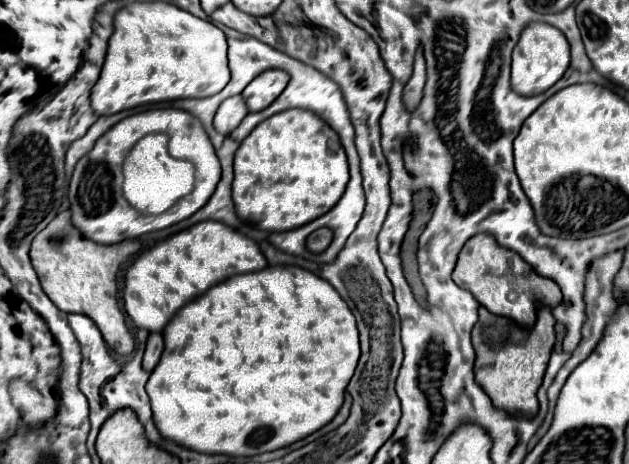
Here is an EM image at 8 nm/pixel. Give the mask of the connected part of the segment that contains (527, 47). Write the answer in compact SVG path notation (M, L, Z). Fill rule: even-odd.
M530 22L522 30L520 40L512 52L512 78L510 78L512 90L522 96L542 94L562 78L568 66L570 66L570 44L566 36L546 22Z

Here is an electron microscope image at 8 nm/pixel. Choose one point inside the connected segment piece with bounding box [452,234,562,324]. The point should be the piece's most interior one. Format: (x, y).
(499, 279)

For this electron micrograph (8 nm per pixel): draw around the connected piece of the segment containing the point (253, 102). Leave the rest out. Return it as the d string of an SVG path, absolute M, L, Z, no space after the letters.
M268 70L258 74L242 92L242 98L246 100L246 106L250 112L258 112L266 108L266 104L272 104L278 98L278 92L286 86L286 72Z

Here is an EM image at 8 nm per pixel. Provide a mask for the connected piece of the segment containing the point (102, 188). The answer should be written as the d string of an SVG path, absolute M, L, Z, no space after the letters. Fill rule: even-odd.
M152 108L140 114L132 114L114 124L114 128L110 128L104 136L100 136L94 148L78 160L68 190L72 224L86 238L98 244L118 244L126 238L138 238L142 234L156 232L176 222L182 222L184 218L190 218L210 200L218 180L220 180L220 160L198 118L194 118L190 112L176 108ZM150 132L166 132L170 138L170 156L190 160L196 166L194 192L186 200L182 200L178 208L170 208L170 212L164 212L162 216L142 216L140 212L136 212L136 208L130 208L130 204L126 204L126 198L122 196L122 160L126 156L126 150L130 150L138 138Z

